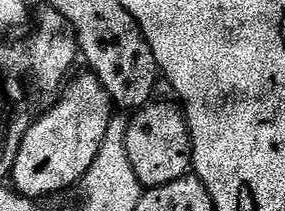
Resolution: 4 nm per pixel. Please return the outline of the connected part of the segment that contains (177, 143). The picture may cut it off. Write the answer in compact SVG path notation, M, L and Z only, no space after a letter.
M150 102L144 108L132 113L133 120L128 121L129 129L125 134L127 158L131 160L131 170L139 178L142 189L167 186L167 182L175 182L181 176L190 175L193 163L193 139L189 137L189 124L185 121L185 113L180 107L172 108L169 104Z

